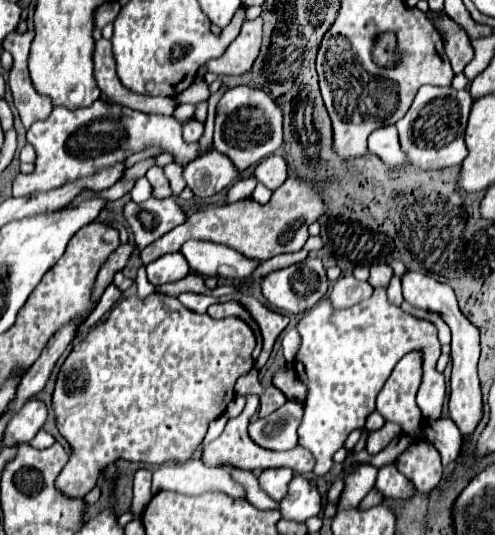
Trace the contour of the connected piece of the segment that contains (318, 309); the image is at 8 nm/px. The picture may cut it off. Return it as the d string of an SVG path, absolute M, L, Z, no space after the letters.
M377 288L371 298L345 310L335 310L329 298L305 312L295 326L301 334L301 348L295 356L295 370L305 382L309 396L299 426L299 446L315 456L315 474L325 475L333 466L333 454L343 446L349 432L363 428L367 416L375 410L375 398L389 378L393 366L409 352L421 352L424 367L416 402L424 418L437 420L445 400L445 378L435 370L441 356L437 328L405 314L387 300L385 288Z

